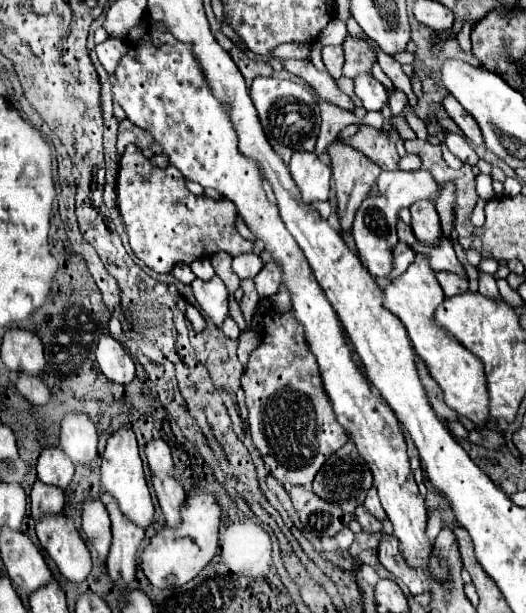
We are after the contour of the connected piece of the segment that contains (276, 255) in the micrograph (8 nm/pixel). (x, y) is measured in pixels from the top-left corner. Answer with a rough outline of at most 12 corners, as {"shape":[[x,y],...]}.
{"shape":[[146,16],[114,100],[186,180],[234,202],[282,268],[336,420],[406,562],[428,514],[392,408],[238,152],[190,44]]}

